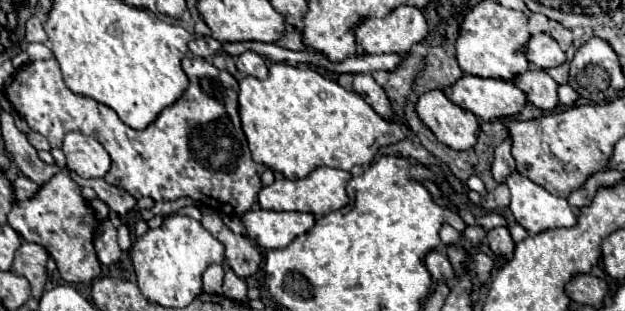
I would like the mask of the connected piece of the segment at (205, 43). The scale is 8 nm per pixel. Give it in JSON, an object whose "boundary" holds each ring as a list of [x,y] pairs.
{"boundary":[[[193,37],[189,41],[189,51],[195,57],[211,57],[221,51],[221,43],[213,37]]]}

